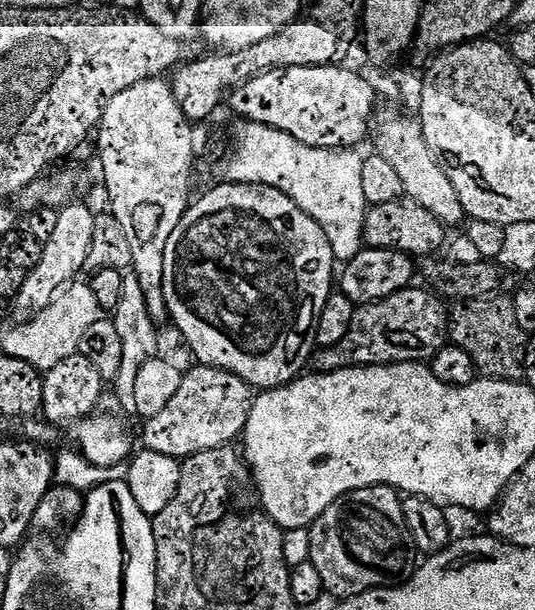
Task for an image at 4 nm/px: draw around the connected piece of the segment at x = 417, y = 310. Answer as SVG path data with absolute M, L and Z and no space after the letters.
M424 286L419 287L404 288L398 293L390 294L384 300L357 307L354 322L350 322L350 331L346 333L346 338L342 338L342 342L338 342L332 348L320 348L317 351L317 356L314 356L315 371L337 372L343 368L367 368L370 364L415 364L431 361L432 356L438 354L438 350L442 350L445 344L449 343L449 309L435 292Z

